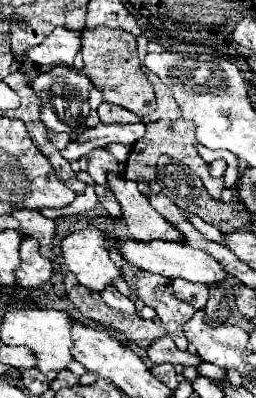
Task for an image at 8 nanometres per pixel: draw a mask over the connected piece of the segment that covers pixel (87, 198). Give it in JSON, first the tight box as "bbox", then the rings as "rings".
{"bbox":[37,187,97,219],"rings":[[[87,187],[83,195],[79,195],[71,205],[63,207],[63,209],[37,209],[43,217],[49,219],[59,219],[59,217],[67,217],[67,215],[77,215],[77,213],[85,213],[91,211],[97,205],[97,195],[93,191],[93,187]]]}

